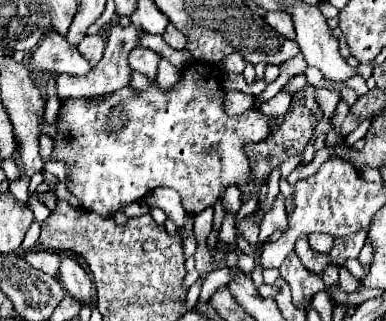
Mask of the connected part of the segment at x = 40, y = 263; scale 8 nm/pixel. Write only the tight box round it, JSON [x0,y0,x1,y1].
[24,252,60,276]

